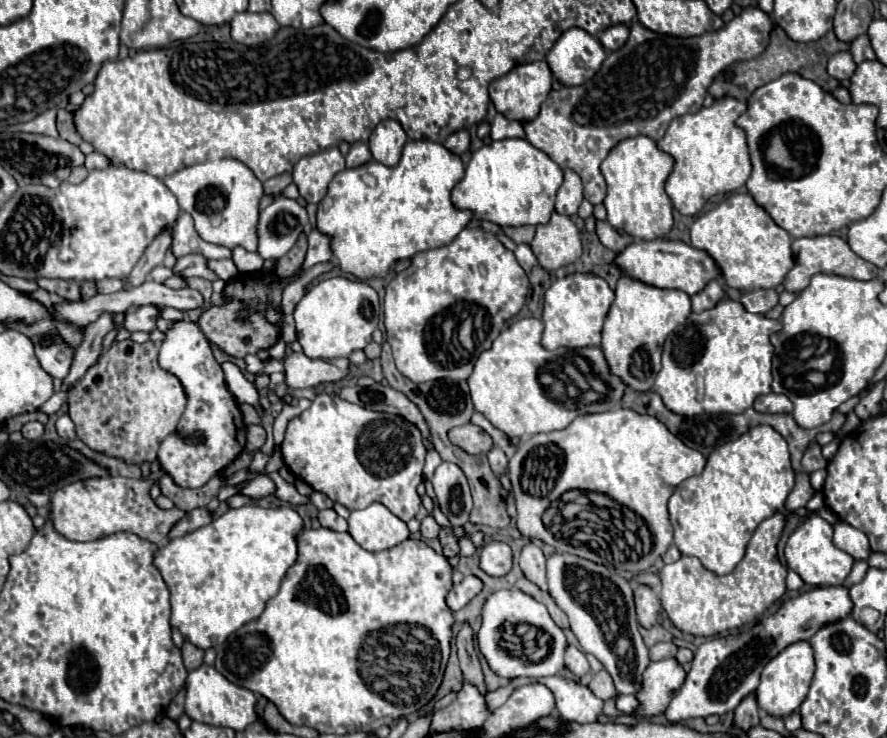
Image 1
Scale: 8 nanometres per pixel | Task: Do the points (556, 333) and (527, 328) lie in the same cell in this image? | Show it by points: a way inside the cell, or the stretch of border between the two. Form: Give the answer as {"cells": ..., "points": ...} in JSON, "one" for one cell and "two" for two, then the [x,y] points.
{"cells":"two","points":[[540,317],[544,324],[541,344],[550,351],[560,347],[579,350],[579,348],[584,347],[600,346]]}

